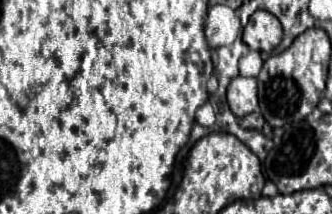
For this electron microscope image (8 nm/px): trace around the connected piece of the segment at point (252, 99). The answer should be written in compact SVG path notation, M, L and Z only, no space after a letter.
M237 76L227 88L227 104L237 118L251 114L257 108L257 80Z

